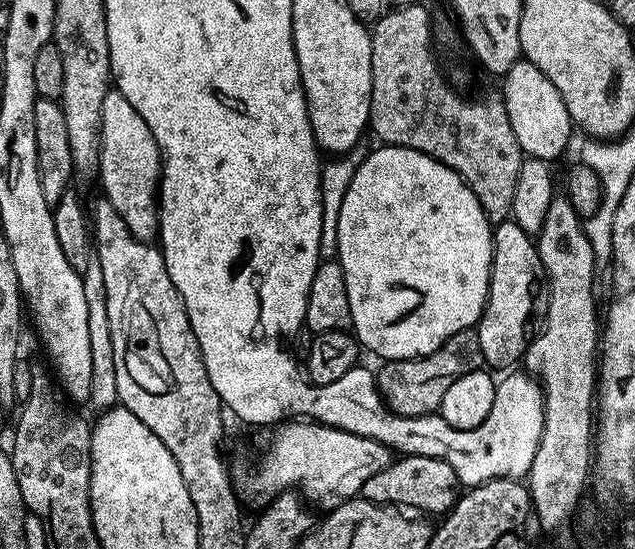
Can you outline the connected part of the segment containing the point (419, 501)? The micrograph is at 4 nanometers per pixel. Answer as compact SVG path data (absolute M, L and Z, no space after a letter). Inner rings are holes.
M399 456L393 464L384 467L384 471L376 471L376 475L372 475L368 483L364 483L360 494L361 500L377 505L405 507L410 511L423 509L426 513L438 513L437 515L449 513L459 496L460 486L456 471L452 471L452 467L444 463L444 459L404 456Z

